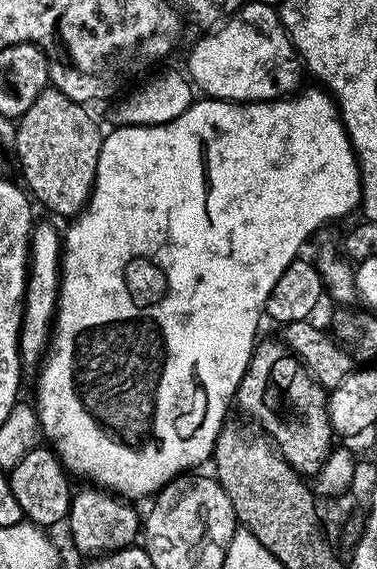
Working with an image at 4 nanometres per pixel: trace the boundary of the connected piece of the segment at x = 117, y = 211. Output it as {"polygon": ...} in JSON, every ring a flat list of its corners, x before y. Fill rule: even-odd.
{"polygon":[[320,87,309,88,290,94,279,100,255,100,252,102,234,102,231,100,214,100,212,98,201,98,192,103,190,108,183,111,173,121,163,125,127,125,125,127,114,127,114,132,104,137,101,141,101,157,97,167,97,177,93,183,93,193,89,196,89,203,77,213,73,224,63,232,63,251,61,253,61,291,57,294,57,315,51,329,51,347,47,352,47,359,40,365,41,377,37,380,37,407,35,413,40,420,40,431,44,439,55,449,61,458,61,463,74,477,86,476,86,481,92,482,96,487,106,489,130,502,138,502,144,496,152,497,160,492,161,488,178,476,188,473,196,464,201,464,210,459,213,455,213,447,217,441,217,435,227,423,225,415,229,412,229,404,234,403,237,388,241,385,243,374,249,365,249,359,253,356,253,349,258,343,257,327,263,321,265,303,271,294,271,286,279,282,279,274,287,270,287,266,293,260,298,259,301,247,309,240,312,232,320,230,324,224,332,220,341,220,348,212,358,211,361,202,361,169,357,167,357,155,349,143,349,135,343,126,341,117,337,111,337,101,333,99,328,91]]}

